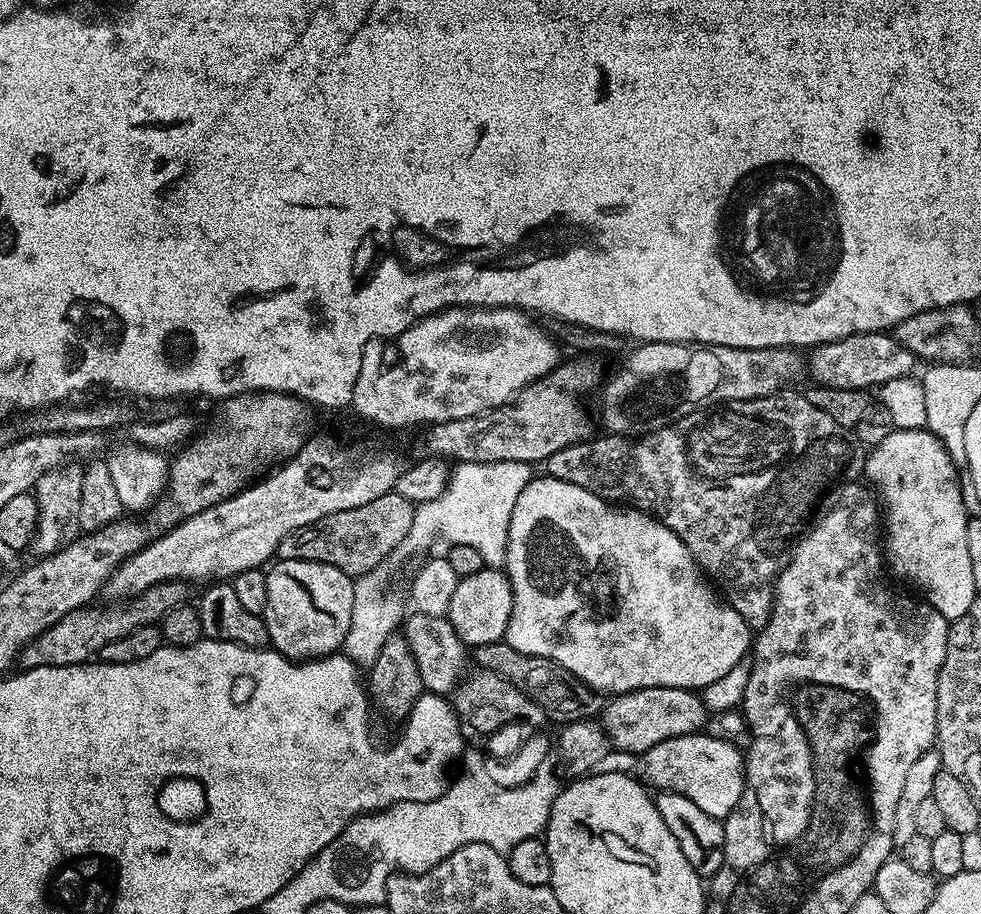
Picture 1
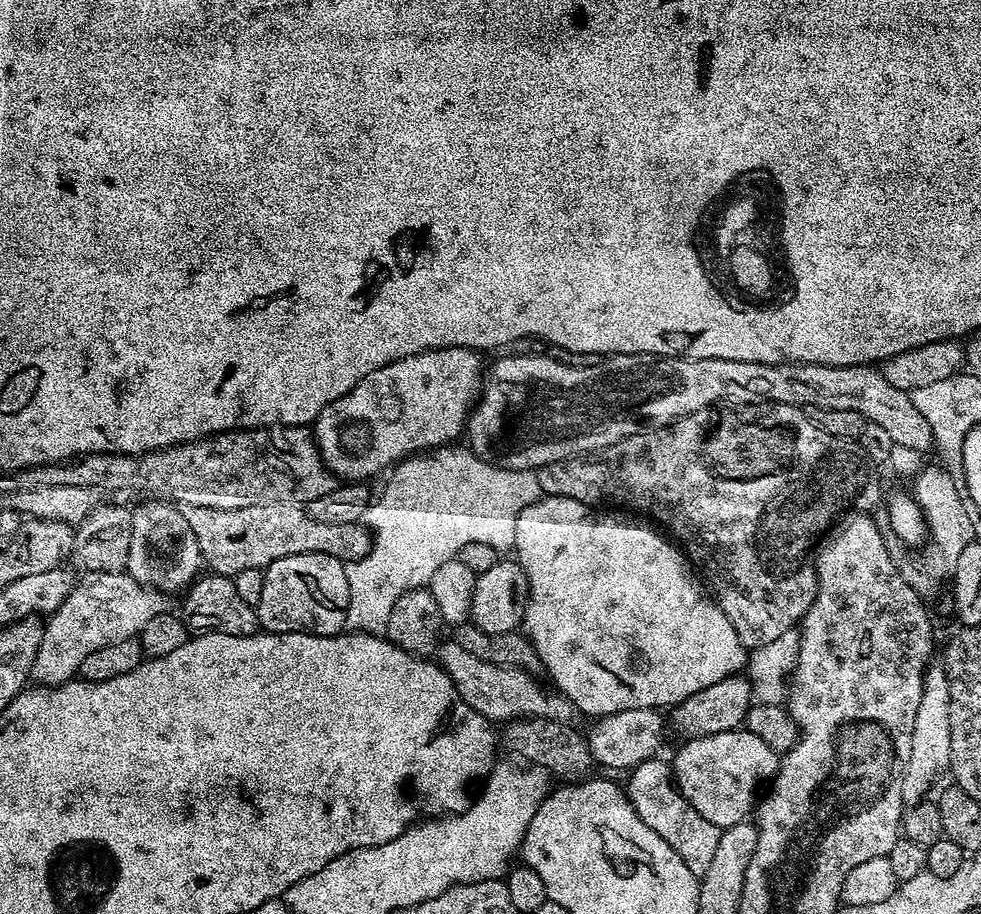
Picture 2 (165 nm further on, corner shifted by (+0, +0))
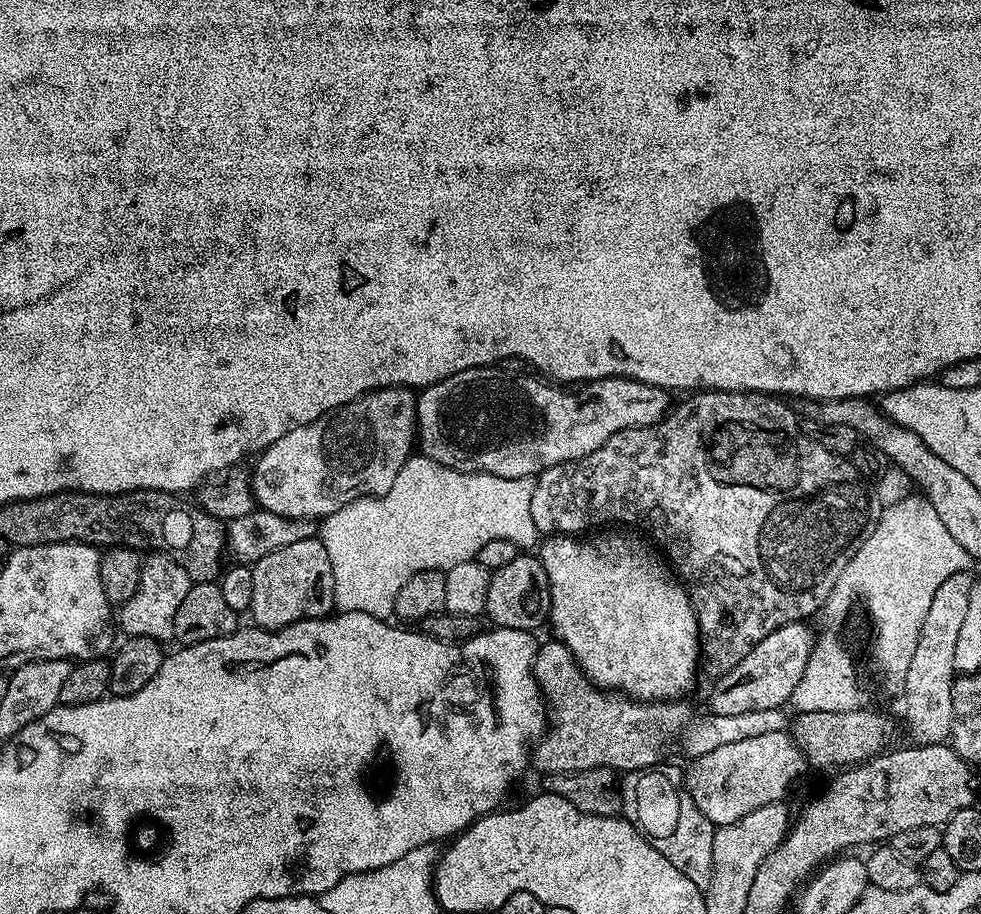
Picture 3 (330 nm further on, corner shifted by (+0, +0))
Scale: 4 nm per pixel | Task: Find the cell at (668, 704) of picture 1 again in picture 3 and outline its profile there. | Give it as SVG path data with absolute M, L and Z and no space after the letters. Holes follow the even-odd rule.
M804 622L787 624L774 634L766 634L734 670L715 677L712 693L708 696L708 704L717 716L726 714L746 714L749 710L774 710L784 708L794 694L794 686L798 686L802 678L802 670L806 670L806 662L816 645L816 632L808 629Z

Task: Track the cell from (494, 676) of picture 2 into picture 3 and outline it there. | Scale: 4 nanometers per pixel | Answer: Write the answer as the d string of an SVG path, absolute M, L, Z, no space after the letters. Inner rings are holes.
M549 638L541 643L536 650L532 673L540 694L546 701L547 711L550 713L550 727L546 735L537 743L530 752L530 764L534 769L543 774L571 774L585 772L594 768L611 768L617 773L637 773L661 763L660 755L681 739L685 728L692 722L694 709L688 704L683 704L683 699L675 700L633 700L619 692L596 687L578 666L574 654L564 641Z

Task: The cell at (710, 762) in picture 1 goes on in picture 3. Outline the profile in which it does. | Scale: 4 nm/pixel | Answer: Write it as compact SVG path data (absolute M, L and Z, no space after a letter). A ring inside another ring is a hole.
M782 731L718 746L718 750L702 754L687 766L686 787L690 798L694 798L694 806L706 814L708 821L719 826L738 822L738 818L750 814L750 810L758 810L758 806L783 801L788 787L806 768L806 761L803 749L787 731Z

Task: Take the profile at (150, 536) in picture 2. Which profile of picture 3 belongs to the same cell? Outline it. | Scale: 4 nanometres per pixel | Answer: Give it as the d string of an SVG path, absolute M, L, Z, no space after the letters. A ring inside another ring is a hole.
M148 554L143 557L140 565L140 577L138 578L138 590L134 590L134 598L130 598L125 604L118 608L118 628L124 631L125 637L141 636L142 638L154 638L161 642L171 641L172 623L174 613L178 606L182 606L182 598L191 590L194 581L190 578L188 571L177 562L171 554Z

